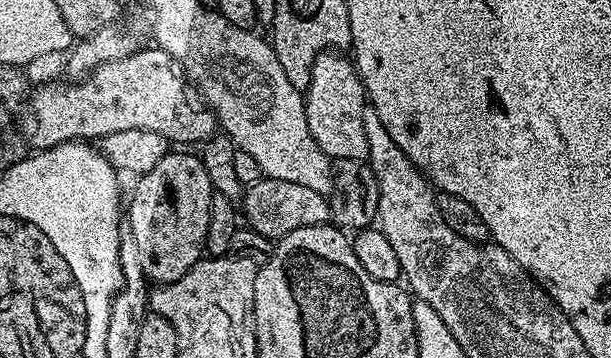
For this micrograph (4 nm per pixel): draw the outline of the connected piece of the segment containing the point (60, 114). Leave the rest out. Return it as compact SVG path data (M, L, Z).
M157 47L139 48L121 57L119 61L104 61L85 79L75 80L74 85L57 85L50 81L28 97L30 110L26 113L26 133L35 146L35 150L48 149L62 141L79 139L101 139L116 131L129 131L131 127L140 127L144 131L156 131L164 135L167 142L179 141L179 146L190 147L190 144L209 141L216 133L214 110L202 100L202 94L194 88L178 62L172 60L164 50Z

